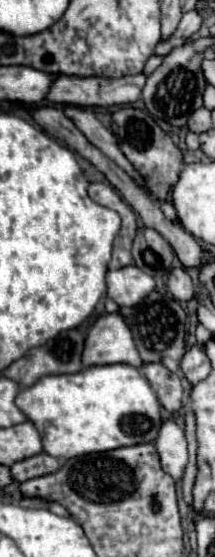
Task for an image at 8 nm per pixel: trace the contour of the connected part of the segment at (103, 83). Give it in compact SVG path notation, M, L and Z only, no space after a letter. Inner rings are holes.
M145 74L121 78L59 76L53 82L47 100L71 106L125 106L141 98L143 86Z

